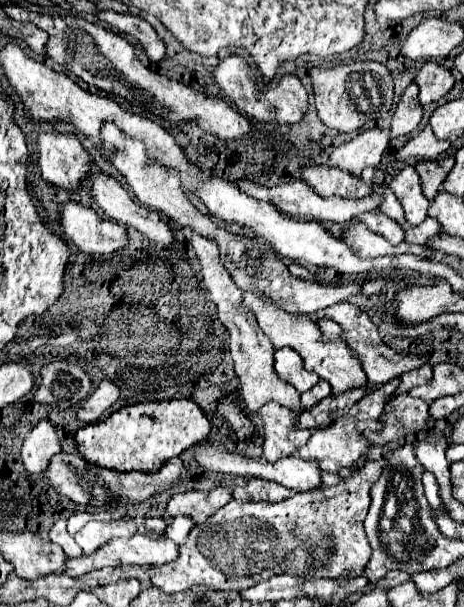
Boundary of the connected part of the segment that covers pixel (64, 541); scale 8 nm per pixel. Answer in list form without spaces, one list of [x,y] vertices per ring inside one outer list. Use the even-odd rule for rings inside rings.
[[[58,519],[58,521],[50,527],[48,537],[50,537],[54,543],[58,543],[68,557],[80,557],[80,555],[82,555],[80,545],[76,545],[74,537],[66,531],[66,519]]]

